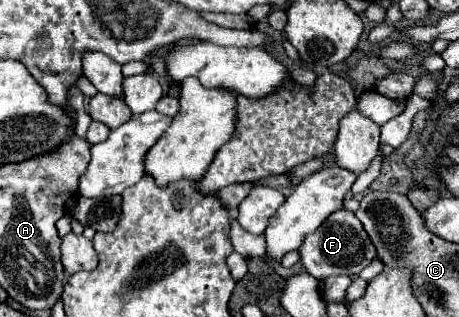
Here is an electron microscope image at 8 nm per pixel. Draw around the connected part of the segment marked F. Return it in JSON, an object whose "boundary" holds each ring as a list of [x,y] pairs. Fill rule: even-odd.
{"boundary":[[[340,208],[338,212],[330,214],[328,220],[310,236],[306,236],[306,242],[300,248],[302,264],[306,266],[308,274],[312,274],[318,280],[324,280],[328,276],[358,276],[358,272],[368,266],[376,258],[376,248],[366,234],[362,222],[354,216],[354,212],[348,212]]]}

